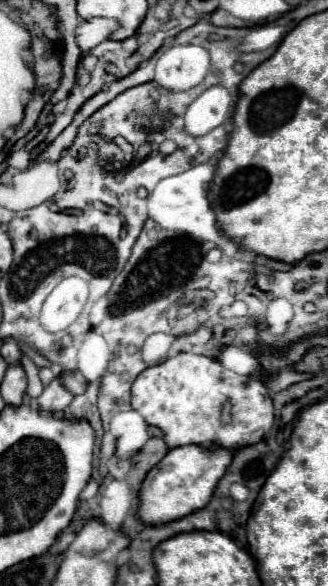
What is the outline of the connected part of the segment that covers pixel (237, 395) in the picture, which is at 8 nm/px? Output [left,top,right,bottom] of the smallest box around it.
[132,353,274,451]

